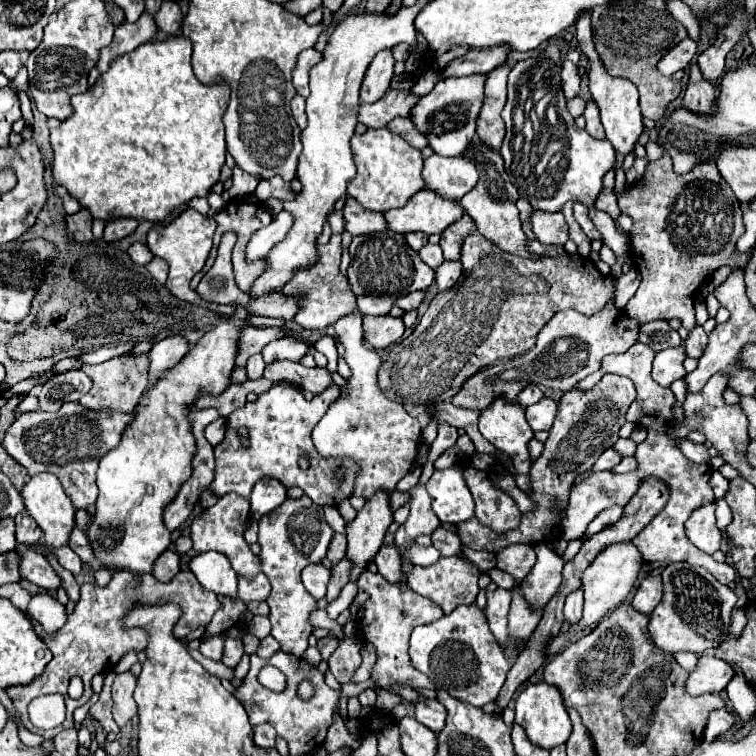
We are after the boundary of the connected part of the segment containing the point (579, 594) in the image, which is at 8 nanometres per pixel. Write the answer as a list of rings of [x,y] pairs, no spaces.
[[[581,588],[567,596],[563,614],[565,614],[565,620],[569,626],[575,626],[579,622],[579,618],[583,616],[583,590]]]

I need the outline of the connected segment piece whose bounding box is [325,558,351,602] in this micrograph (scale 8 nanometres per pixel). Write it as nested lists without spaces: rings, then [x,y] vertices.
[[[343,558],[337,566],[331,568],[331,580],[329,580],[327,596],[325,596],[327,602],[333,602],[333,600],[339,596],[341,588],[349,582],[349,568],[351,568],[351,564],[349,564],[347,558]]]

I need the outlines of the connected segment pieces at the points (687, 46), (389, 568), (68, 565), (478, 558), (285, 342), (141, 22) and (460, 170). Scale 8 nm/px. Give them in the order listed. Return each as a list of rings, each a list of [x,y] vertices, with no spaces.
[[[685,38],[683,42],[679,42],[679,46],[675,46],[673,50],[669,50],[661,60],[657,70],[665,76],[671,76],[677,70],[683,70],[691,64],[693,56],[697,52],[697,44],[691,38]]]
[[[383,544],[379,554],[375,556],[375,564],[379,568],[379,574],[385,576],[391,584],[403,582],[403,574],[401,574],[401,560],[399,560],[399,552],[395,548],[395,544]]]
[[[49,546],[49,550],[53,552],[53,554],[57,554],[57,558],[59,558],[59,564],[65,568],[65,570],[69,570],[71,574],[79,574],[81,572],[81,558],[71,550],[71,548],[59,548],[59,550],[53,550],[51,546]]]
[[[462,544],[464,556],[474,563],[484,573],[496,567],[496,555],[487,551],[477,551]]]
[[[285,336],[285,338],[269,342],[263,348],[261,354],[263,354],[263,360],[269,364],[269,362],[275,362],[275,360],[293,360],[293,362],[299,362],[301,356],[305,356],[307,352],[309,352],[309,344],[305,344],[301,340],[295,340],[291,336]]]
[[[143,12],[141,18],[135,24],[123,22],[123,26],[115,28],[115,36],[113,36],[111,46],[101,50],[101,58],[97,62],[97,68],[101,72],[105,72],[115,58],[133,52],[137,46],[153,40],[155,34],[157,34],[155,18],[151,14],[147,14],[147,12]]]
[[[437,156],[425,160],[423,180],[425,188],[435,190],[441,198],[461,200],[477,184],[477,168],[463,156]]]

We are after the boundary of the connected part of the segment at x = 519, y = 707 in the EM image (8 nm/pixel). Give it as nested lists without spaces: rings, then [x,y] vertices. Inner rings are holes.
[[[547,682],[531,684],[519,694],[515,702],[515,722],[525,730],[529,742],[543,750],[551,750],[559,744],[565,744],[567,738],[571,736],[571,720],[567,716],[563,698],[559,690],[555,686],[549,686]]]

